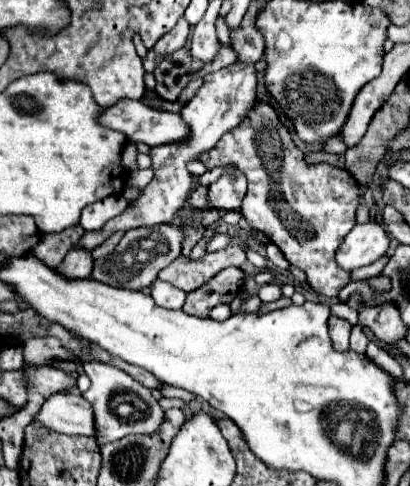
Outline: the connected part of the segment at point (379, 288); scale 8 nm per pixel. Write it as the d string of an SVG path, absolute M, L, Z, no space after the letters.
M385 275L371 277L371 279L367 279L367 283L369 283L369 287L371 287L373 291L377 291L377 293L385 293L385 291L389 291L389 287L391 287L391 281L389 281Z

